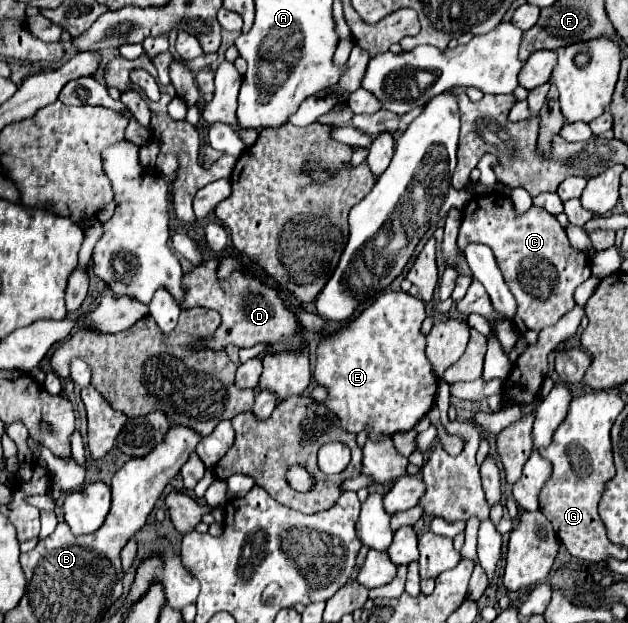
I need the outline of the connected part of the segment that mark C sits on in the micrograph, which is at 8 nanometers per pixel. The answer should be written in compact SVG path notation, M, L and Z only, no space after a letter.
M501 192L477 194L463 210L463 224L459 228L459 252L465 252L465 244L487 244L503 272L503 278L517 300L517 332L537 344L537 336L543 328L553 326L565 312L575 306L573 292L591 276L591 260L587 254L571 250L565 228L549 216L545 208L531 206L525 214L517 214L509 196Z

